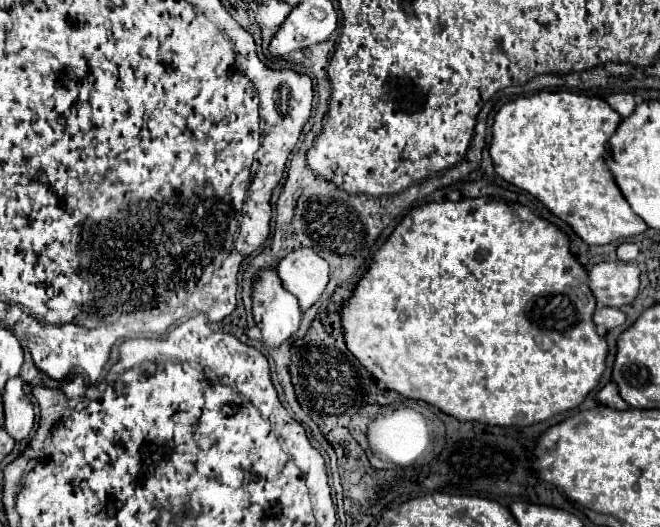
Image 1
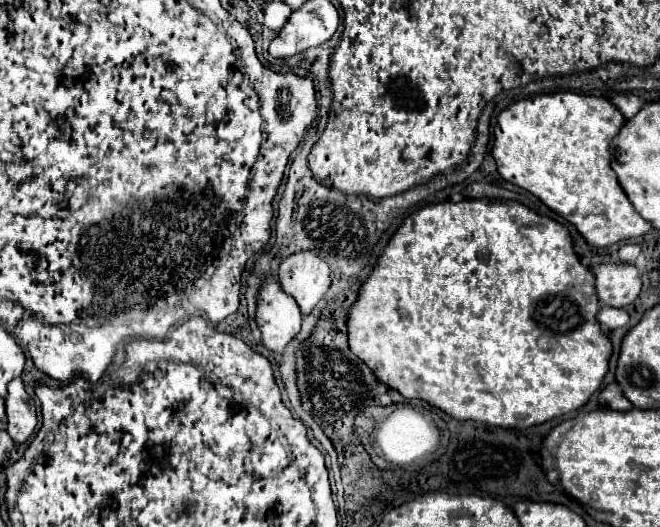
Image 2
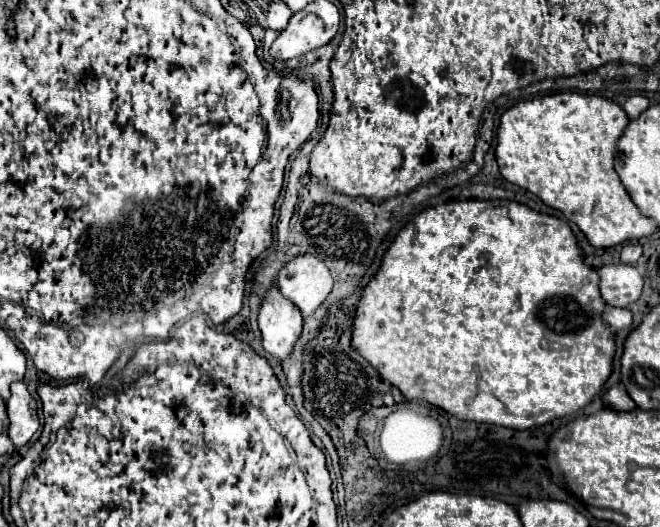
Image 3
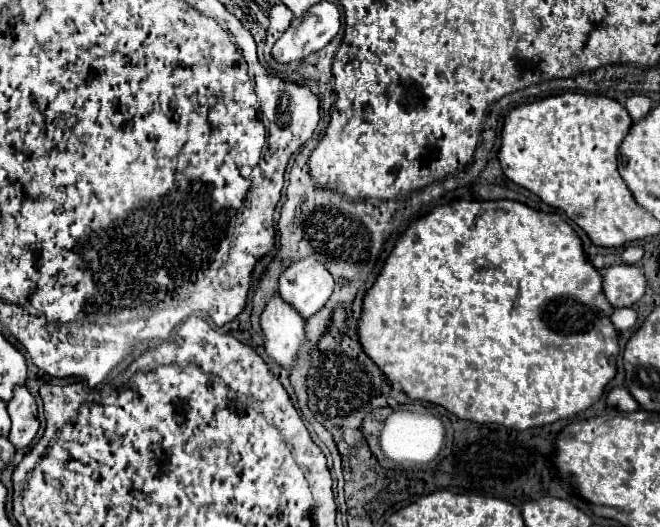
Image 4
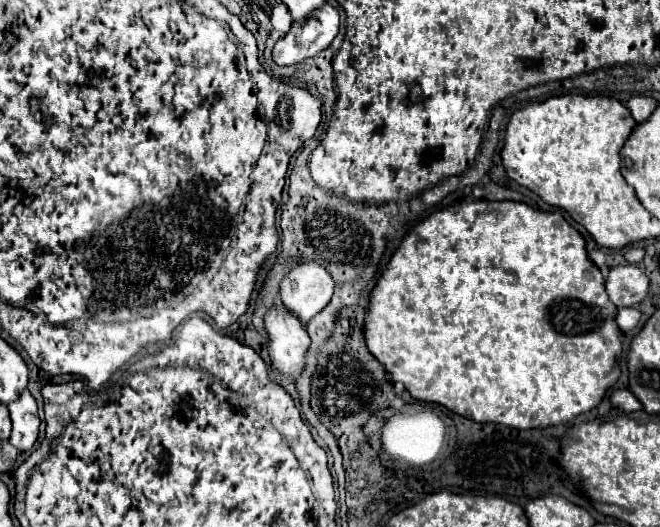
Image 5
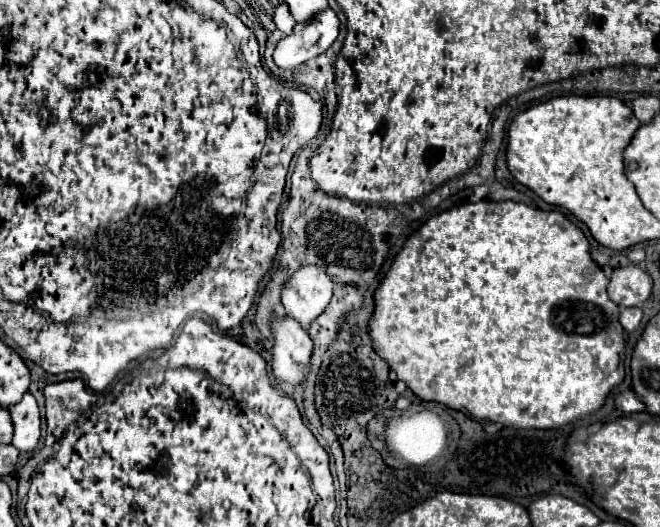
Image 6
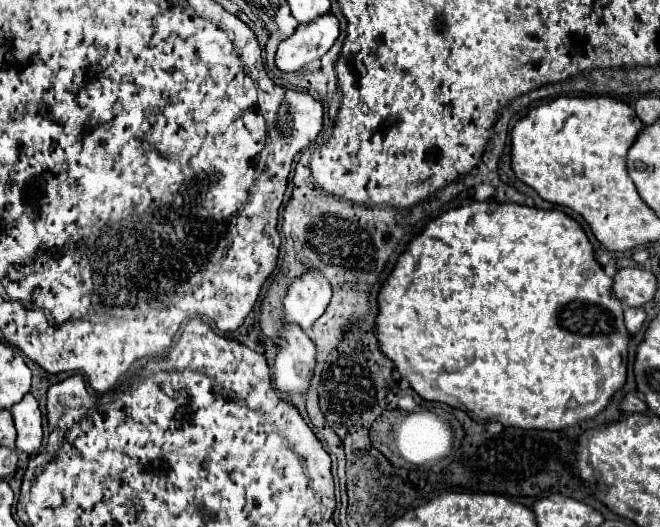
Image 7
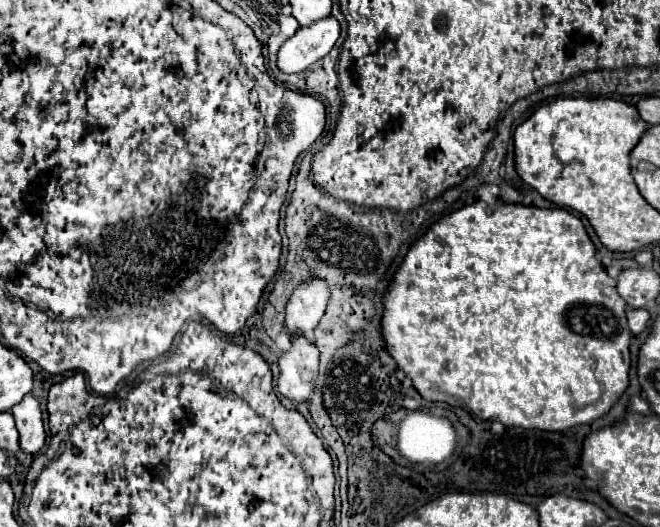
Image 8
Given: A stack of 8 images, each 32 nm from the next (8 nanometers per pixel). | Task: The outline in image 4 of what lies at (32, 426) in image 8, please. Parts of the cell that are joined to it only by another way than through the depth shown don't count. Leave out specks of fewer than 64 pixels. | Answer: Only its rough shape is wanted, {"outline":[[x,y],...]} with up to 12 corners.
{"outline":[[26,386],[8,402],[8,440],[24,450],[38,434],[36,400]]}

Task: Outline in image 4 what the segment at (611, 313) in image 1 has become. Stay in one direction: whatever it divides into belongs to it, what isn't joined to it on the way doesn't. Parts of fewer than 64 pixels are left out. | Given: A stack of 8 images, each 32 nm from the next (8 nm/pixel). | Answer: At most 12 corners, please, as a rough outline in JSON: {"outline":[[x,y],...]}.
{"outline":[[616,308],[616,330],[630,330],[638,320],[634,308]]}

